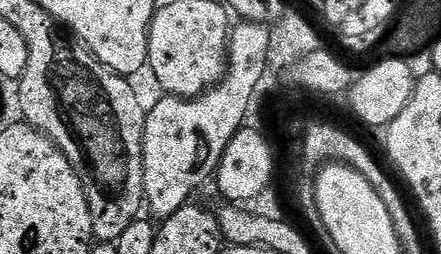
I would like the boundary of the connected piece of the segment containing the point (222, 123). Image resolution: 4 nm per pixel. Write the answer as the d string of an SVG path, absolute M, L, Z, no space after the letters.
M239 22L232 27L231 38L227 42L227 59L229 71L223 81L216 84L200 96L164 95L153 110L145 113L143 118L143 198L146 211L156 221L169 219L177 210L181 210L192 199L191 196L207 179L214 177L219 170L219 163L229 146L229 142L244 127L245 110L257 90L257 82L265 74L269 53L271 28L265 24Z

